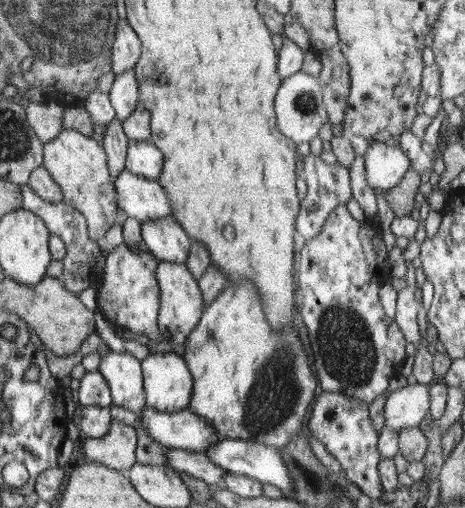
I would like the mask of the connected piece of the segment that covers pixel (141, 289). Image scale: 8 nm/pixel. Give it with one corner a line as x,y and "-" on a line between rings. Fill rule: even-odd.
122,242
118,246
107,248
100,283
96,286
96,308
115,328
142,333
150,340
159,341
162,336
159,325
156,325
156,315
159,315
158,308
162,305
162,289
155,275
156,257
153,257
152,267
148,267
148,263
144,267
138,263
138,255
134,255
128,246

